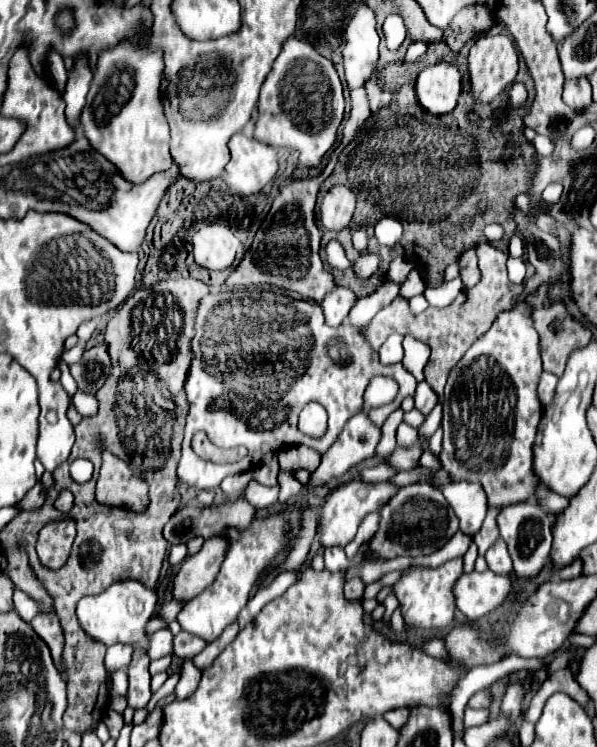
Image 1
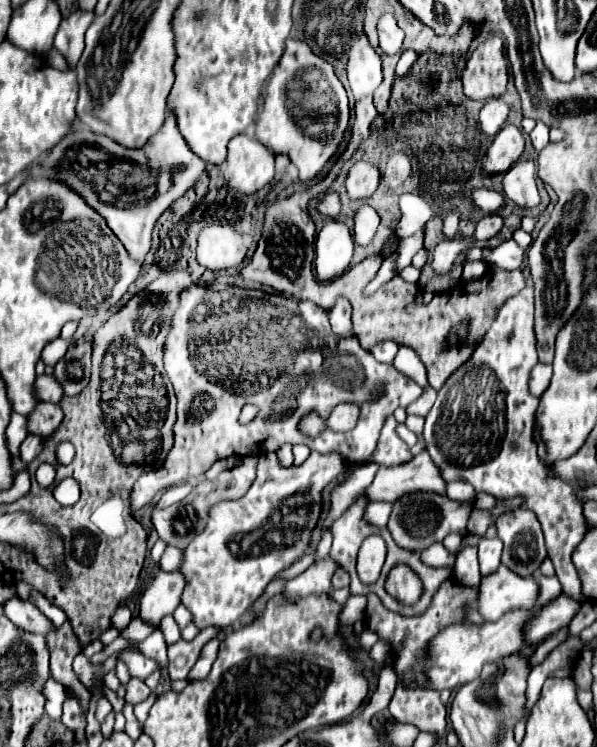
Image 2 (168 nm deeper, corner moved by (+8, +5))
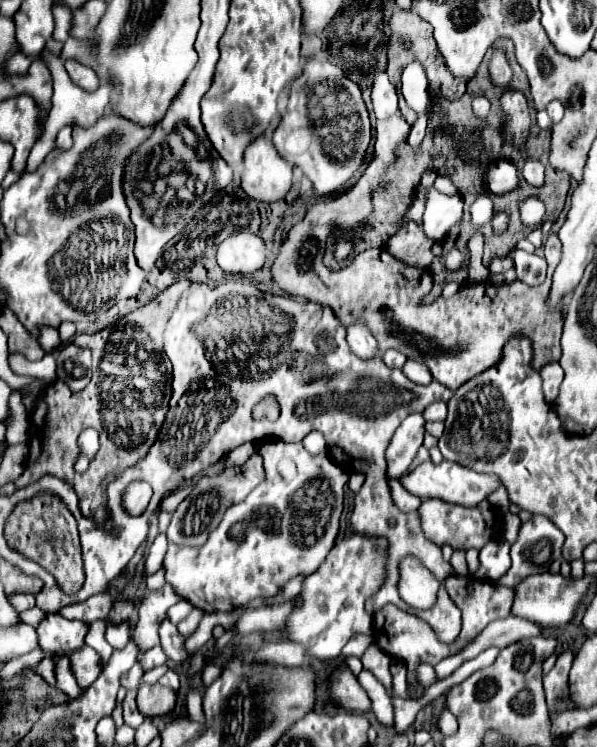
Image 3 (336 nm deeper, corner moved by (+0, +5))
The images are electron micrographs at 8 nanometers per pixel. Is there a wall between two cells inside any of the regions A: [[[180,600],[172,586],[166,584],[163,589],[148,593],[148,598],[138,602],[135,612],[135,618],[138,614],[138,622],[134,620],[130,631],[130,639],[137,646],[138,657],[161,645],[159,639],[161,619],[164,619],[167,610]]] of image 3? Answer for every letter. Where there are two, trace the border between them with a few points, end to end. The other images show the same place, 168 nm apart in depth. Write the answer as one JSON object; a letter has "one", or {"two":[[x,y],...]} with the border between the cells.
{"A":"one"}

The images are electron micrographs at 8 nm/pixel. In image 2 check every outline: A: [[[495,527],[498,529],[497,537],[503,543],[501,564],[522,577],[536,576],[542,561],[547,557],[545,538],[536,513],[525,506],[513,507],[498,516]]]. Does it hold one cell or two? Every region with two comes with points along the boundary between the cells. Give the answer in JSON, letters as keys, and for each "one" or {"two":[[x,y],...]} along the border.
{"A":"one"}

